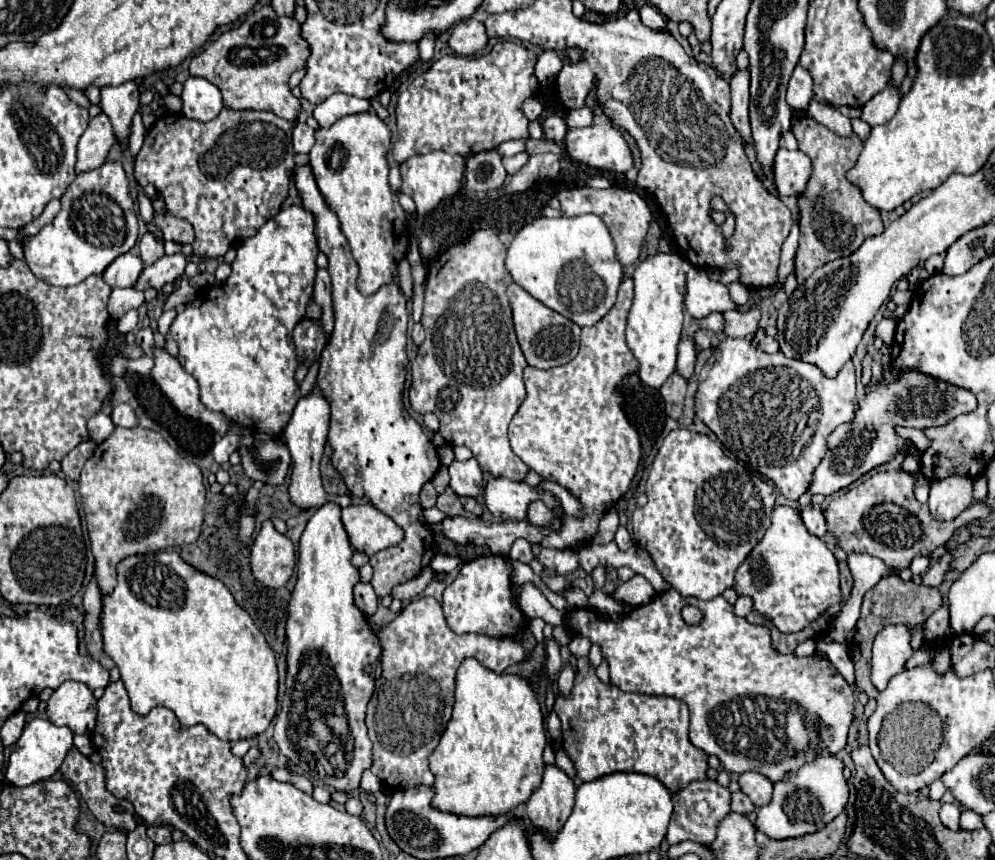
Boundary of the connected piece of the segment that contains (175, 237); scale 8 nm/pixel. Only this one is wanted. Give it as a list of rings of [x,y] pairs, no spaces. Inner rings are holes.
[[[168,212],[162,216],[156,216],[154,224],[164,232],[164,242],[172,240],[178,244],[192,244],[192,240],[194,240],[194,230],[192,230],[190,222],[176,218]]]

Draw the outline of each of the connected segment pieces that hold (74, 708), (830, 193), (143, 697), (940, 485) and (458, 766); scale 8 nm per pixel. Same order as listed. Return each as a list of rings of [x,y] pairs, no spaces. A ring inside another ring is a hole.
[[[64,682],[54,690],[50,700],[46,702],[48,720],[56,726],[68,726],[74,734],[90,734],[96,724],[96,698],[86,684],[80,682]]]
[[[802,116],[794,120],[792,132],[798,140],[798,146],[812,160],[812,176],[798,196],[800,208],[800,246],[796,252],[796,280],[804,284],[806,278],[826,262],[832,262],[840,256],[850,256],[856,252],[868,236],[882,234],[882,218],[880,210],[872,208],[860,188],[846,178],[848,168],[856,166],[856,160],[862,152],[860,140],[838,138],[826,126],[818,124],[810,116]]]
[[[164,550],[124,558],[116,566],[116,588],[102,596],[100,624],[104,652],[118,666],[136,714],[148,714],[154,706],[166,706],[184,726],[200,722],[218,738],[232,742],[262,734],[272,722],[278,696],[274,652],[248,612],[234,602],[230,590],[218,578],[190,566],[178,552]]]
[[[948,476],[944,480],[934,480],[928,508],[936,520],[954,520],[972,504],[972,478]]]
[[[468,658],[456,672],[454,710],[452,718],[440,738],[440,744],[430,754],[430,770],[436,776],[432,806],[442,812],[462,816],[506,814],[514,812],[538,788],[544,772],[542,750],[546,746],[546,730],[542,708],[536,700],[532,684],[520,674],[496,674],[476,658]]]

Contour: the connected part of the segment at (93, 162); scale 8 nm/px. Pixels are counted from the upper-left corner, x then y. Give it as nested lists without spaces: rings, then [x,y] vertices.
[[[100,112],[98,116],[90,118],[90,124],[78,142],[76,172],[80,174],[104,164],[112,144],[116,144],[116,138],[112,132],[110,118],[104,112]]]

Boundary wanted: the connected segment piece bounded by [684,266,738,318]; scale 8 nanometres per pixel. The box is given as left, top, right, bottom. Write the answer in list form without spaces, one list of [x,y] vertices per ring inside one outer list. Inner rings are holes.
[[[692,266],[688,272],[688,290],[684,296],[686,312],[692,318],[704,318],[710,312],[726,312],[730,308],[738,308],[730,296],[728,288],[720,282],[708,278],[704,268]]]

